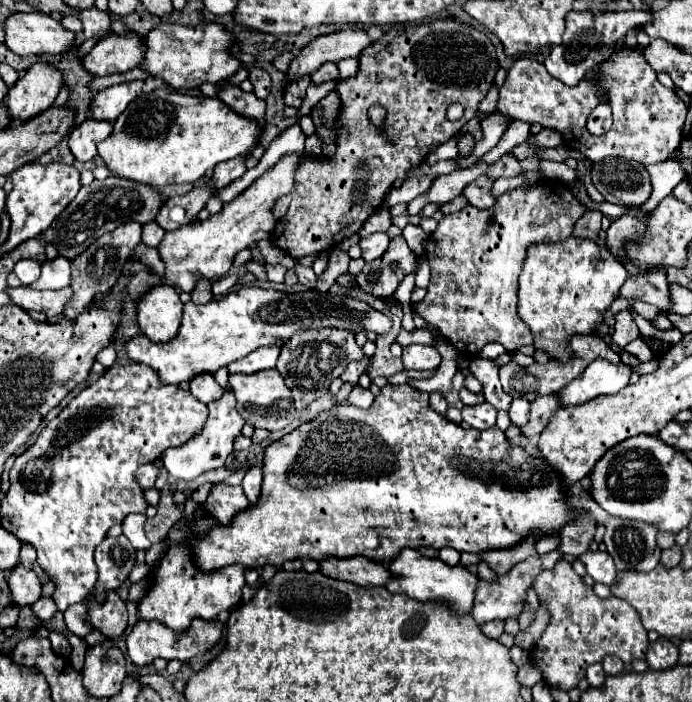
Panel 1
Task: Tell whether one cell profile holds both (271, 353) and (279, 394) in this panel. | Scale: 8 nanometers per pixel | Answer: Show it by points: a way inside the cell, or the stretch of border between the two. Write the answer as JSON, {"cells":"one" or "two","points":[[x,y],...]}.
{"cells":"two","points":[[230,375],[251,375],[252,373],[257,373],[258,371],[265,371],[266,369],[275,368]]}

